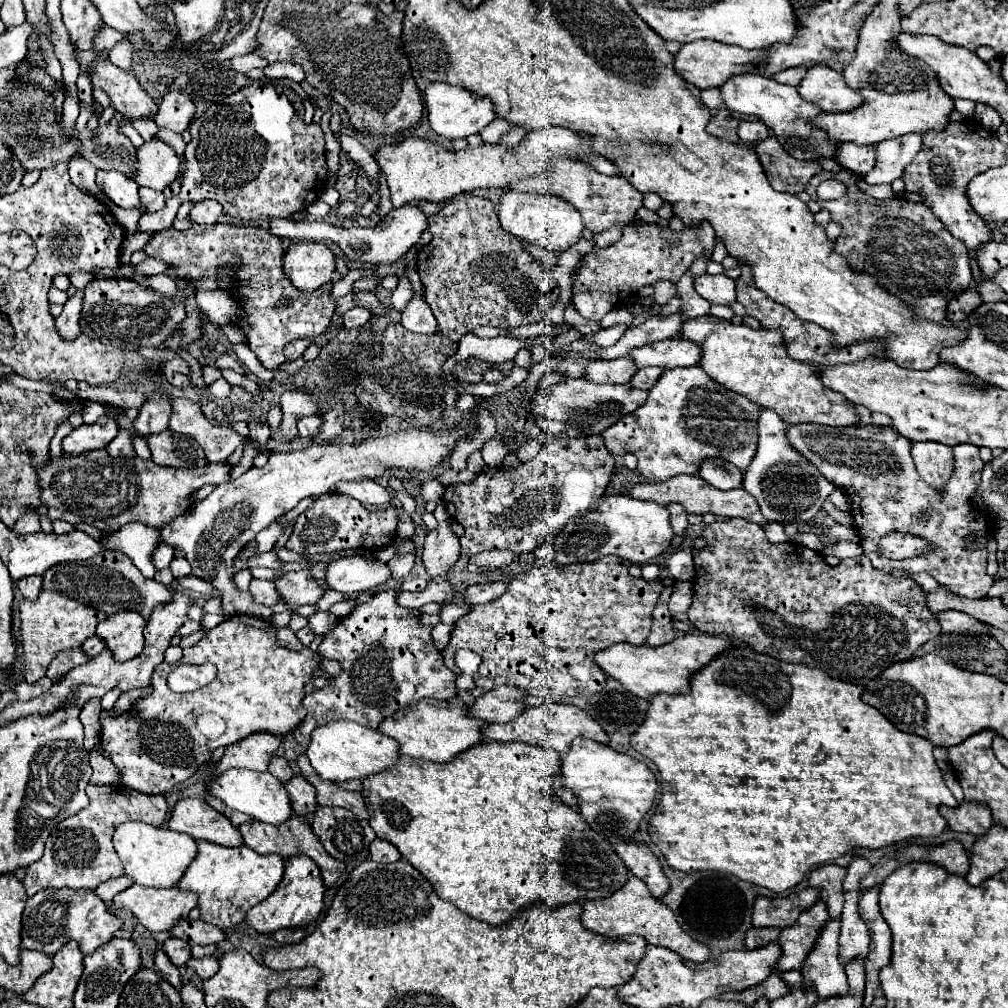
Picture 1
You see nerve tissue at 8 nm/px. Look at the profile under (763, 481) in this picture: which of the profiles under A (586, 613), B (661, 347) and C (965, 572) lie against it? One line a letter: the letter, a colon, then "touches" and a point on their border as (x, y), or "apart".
A: apart
B: apart
C: touches (806, 458)

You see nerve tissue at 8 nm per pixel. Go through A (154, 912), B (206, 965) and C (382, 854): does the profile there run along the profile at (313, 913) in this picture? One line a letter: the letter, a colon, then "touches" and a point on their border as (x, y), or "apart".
A: apart
B: apart
C: apart

